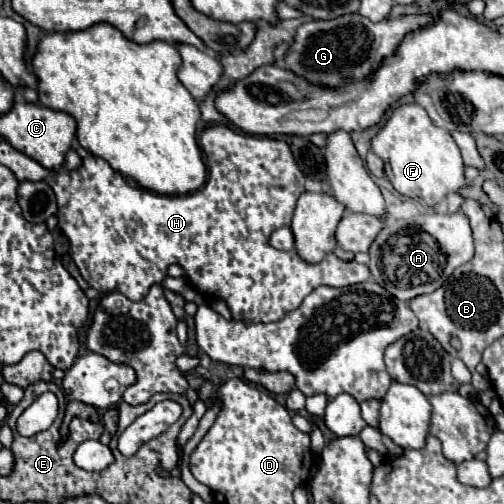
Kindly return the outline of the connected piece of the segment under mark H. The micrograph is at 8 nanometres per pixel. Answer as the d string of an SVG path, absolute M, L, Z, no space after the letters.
M215 124L203 130L199 142L207 158L209 178L201 190L187 196L157 196L151 190L129 186L117 170L93 154L83 158L77 170L57 170L51 174L47 184L57 196L59 228L69 238L71 258L91 288L105 294L121 292L131 300L143 300L153 284L161 284L167 268L179 264L203 296L225 300L233 320L253 324L279 322L287 312L297 310L303 298L319 286L343 288L369 280L369 268L355 260L343 262L335 254L327 254L323 262L309 264L299 254L283 252L269 244L271 232L291 222L295 202L305 192L305 176L297 168L285 140L249 136Z

